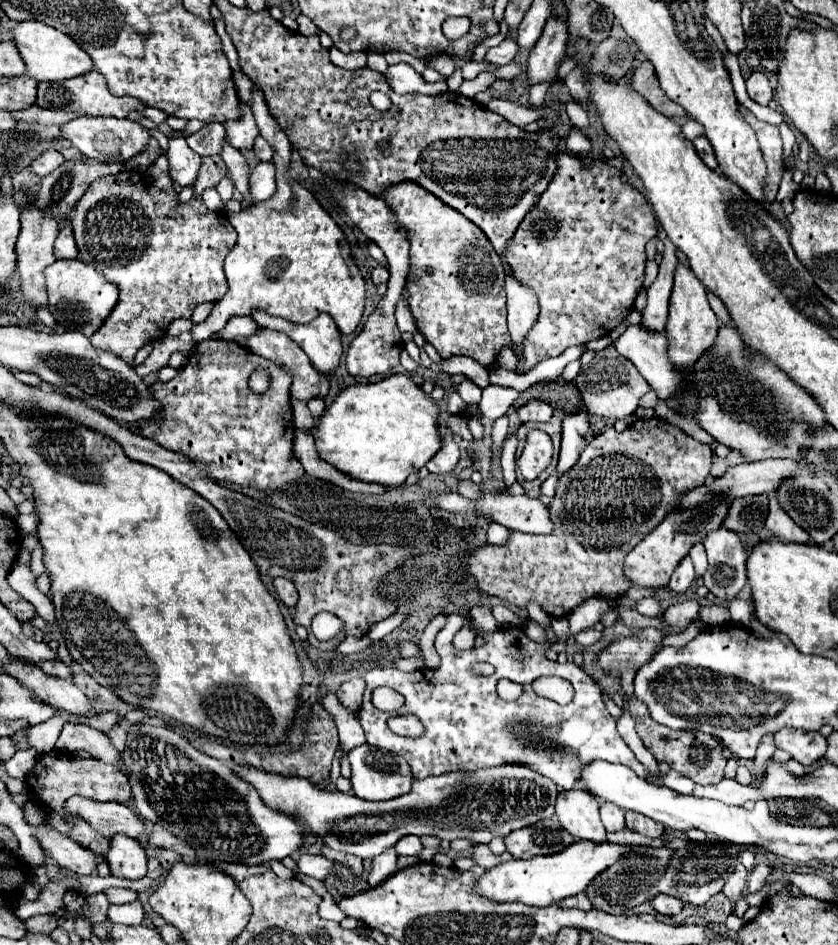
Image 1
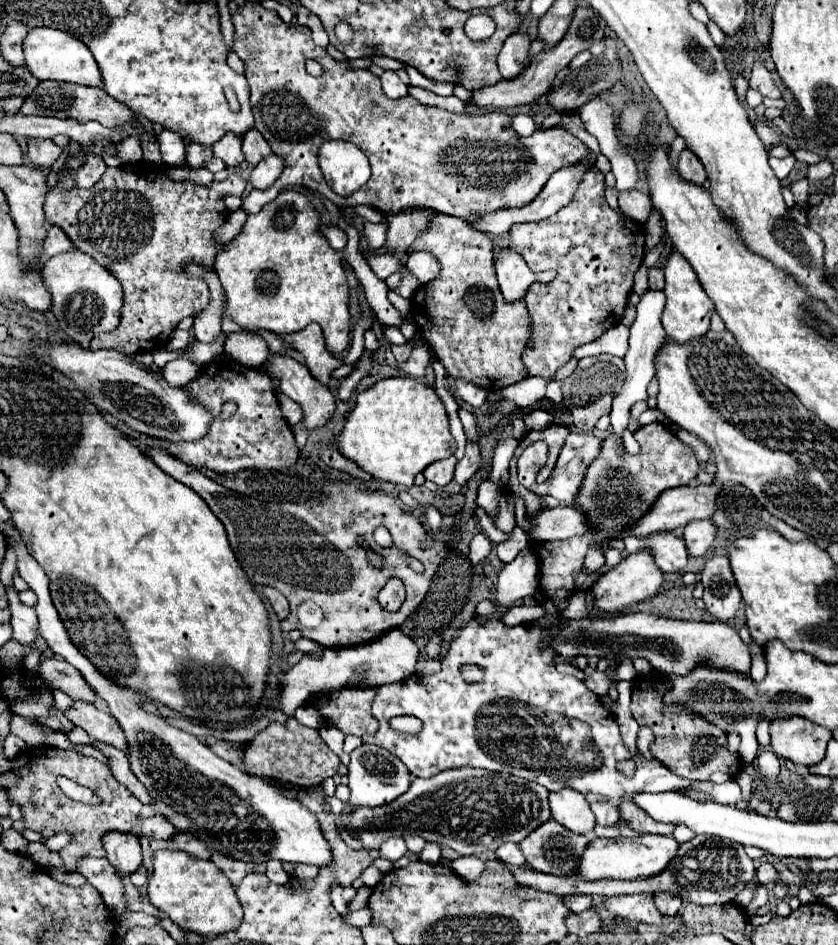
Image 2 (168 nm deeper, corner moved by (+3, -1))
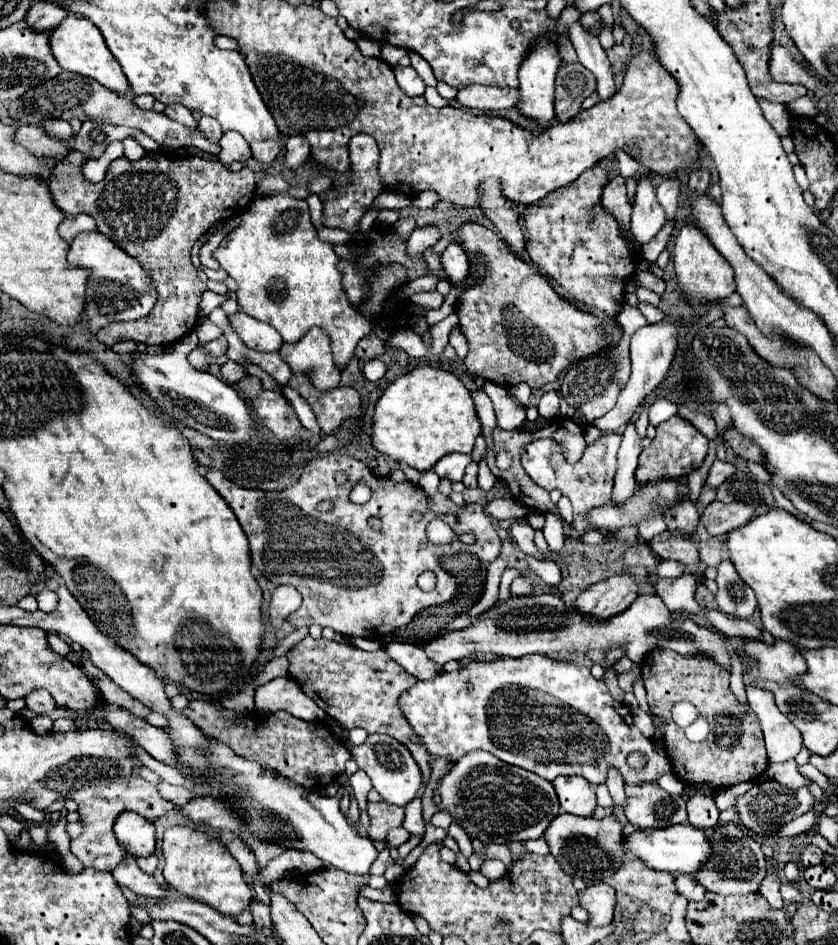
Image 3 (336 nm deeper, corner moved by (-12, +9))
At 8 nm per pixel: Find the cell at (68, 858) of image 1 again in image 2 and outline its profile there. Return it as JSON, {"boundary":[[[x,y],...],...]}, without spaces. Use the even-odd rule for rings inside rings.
{"boundary":[[[84,857],[78,863],[78,873],[84,875],[88,879],[88,883],[100,891],[106,907],[116,917],[120,917],[126,911],[126,895],[124,895],[122,877],[108,863],[108,859]]]}

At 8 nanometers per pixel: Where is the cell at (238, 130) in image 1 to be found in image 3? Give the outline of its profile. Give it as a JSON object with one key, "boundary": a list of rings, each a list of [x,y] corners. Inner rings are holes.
{"boundary":[[[227,131],[227,133],[221,137],[219,145],[221,145],[219,159],[221,159],[221,163],[225,163],[225,165],[229,165],[229,163],[233,163],[233,161],[245,163],[245,161],[249,161],[249,159],[253,157],[249,143],[247,143],[243,137],[239,137],[239,133],[235,133],[235,131]]]}

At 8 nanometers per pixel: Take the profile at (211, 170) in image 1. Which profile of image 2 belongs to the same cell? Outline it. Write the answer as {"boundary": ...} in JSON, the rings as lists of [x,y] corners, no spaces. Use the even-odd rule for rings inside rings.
{"boundary":[[[190,143],[186,149],[186,161],[192,165],[192,169],[200,169],[204,167],[204,163],[212,159],[212,149],[204,147],[200,143]]]}

